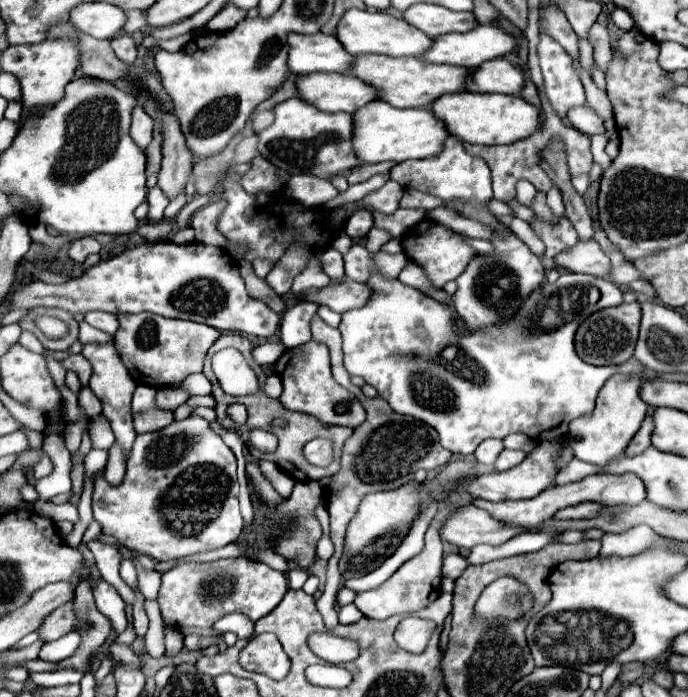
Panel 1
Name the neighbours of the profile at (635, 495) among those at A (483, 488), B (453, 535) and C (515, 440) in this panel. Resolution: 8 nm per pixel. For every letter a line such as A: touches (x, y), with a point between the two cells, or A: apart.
A: touches (514, 499)
B: touches (498, 518)
C: apart

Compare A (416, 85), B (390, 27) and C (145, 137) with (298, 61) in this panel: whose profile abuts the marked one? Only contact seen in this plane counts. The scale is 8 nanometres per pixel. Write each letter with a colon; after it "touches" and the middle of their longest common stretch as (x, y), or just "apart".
A: touches (353, 64)
B: touches (344, 46)
C: apart

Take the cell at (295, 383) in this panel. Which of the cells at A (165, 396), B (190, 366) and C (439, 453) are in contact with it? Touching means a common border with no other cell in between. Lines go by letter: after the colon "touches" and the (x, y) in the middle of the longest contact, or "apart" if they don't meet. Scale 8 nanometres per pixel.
A: apart
B: apart
C: touches (363, 408)

